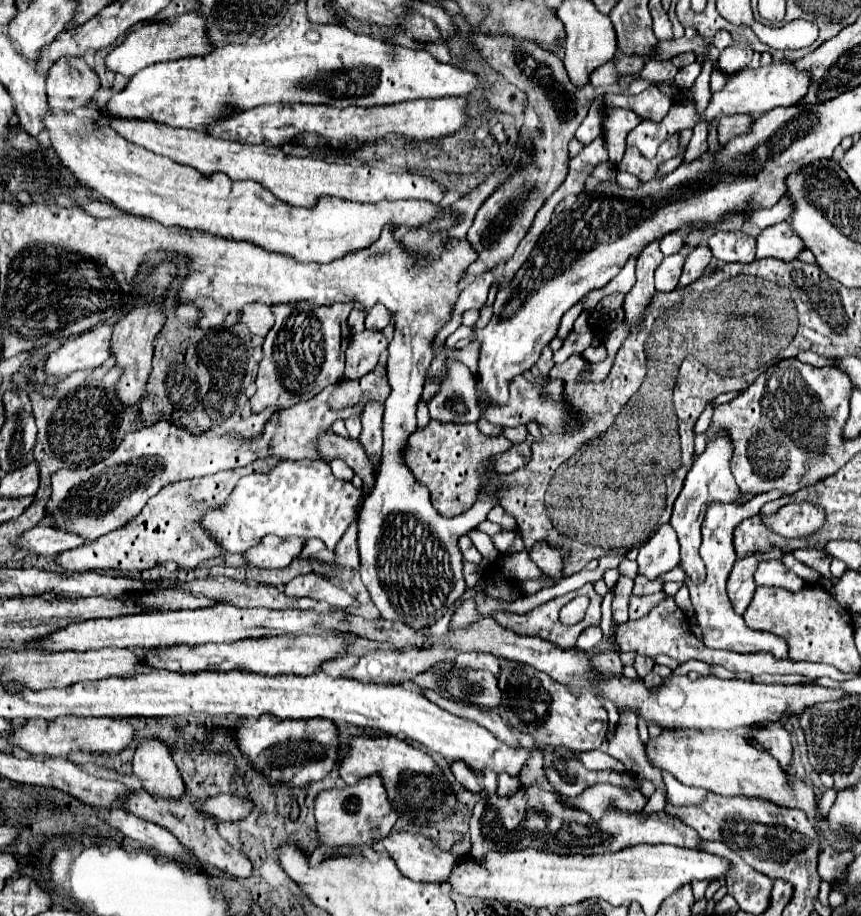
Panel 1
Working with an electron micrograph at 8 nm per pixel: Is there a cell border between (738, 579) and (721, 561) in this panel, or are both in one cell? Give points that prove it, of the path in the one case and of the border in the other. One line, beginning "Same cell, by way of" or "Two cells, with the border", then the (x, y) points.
Two cells, with the border (737, 558), (730, 571), (730, 575), (728, 575), (726, 591), (734, 611), (743, 615)

